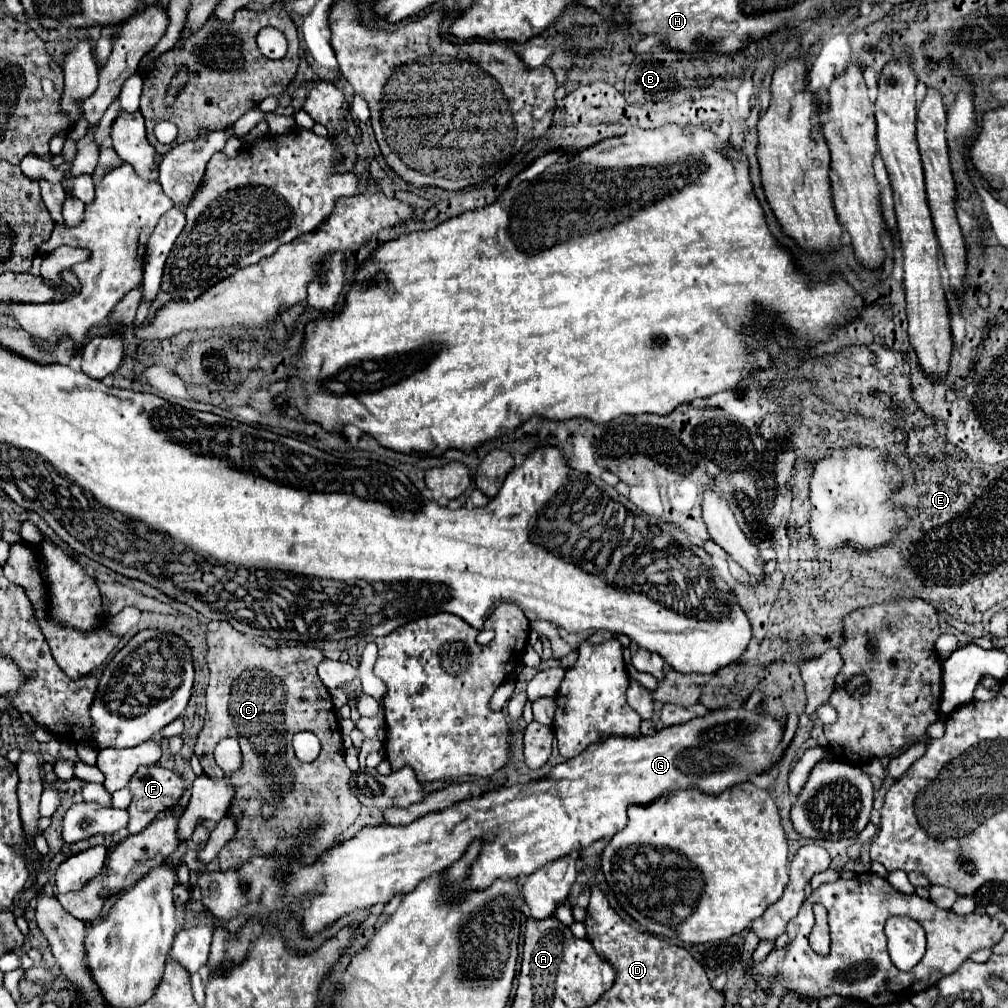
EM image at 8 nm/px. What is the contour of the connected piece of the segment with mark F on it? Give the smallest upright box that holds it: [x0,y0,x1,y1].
[129,765,185,833]

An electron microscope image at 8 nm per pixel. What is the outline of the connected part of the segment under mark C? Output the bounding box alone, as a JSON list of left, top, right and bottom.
[195,623,361,871]

